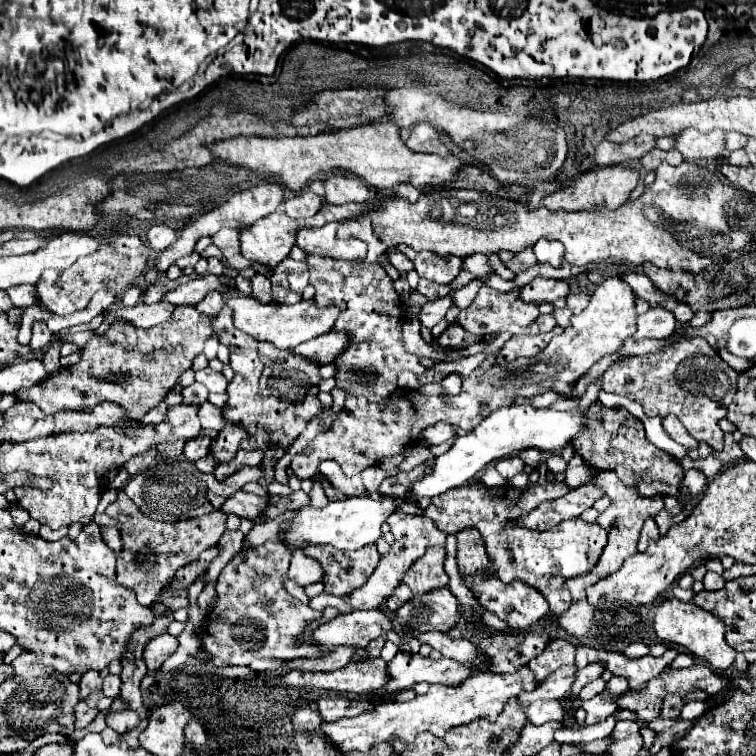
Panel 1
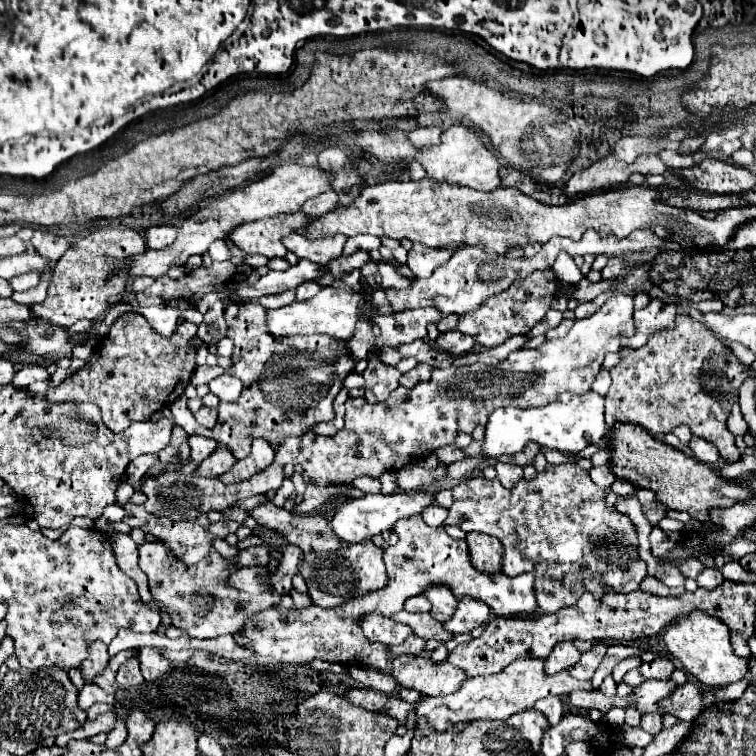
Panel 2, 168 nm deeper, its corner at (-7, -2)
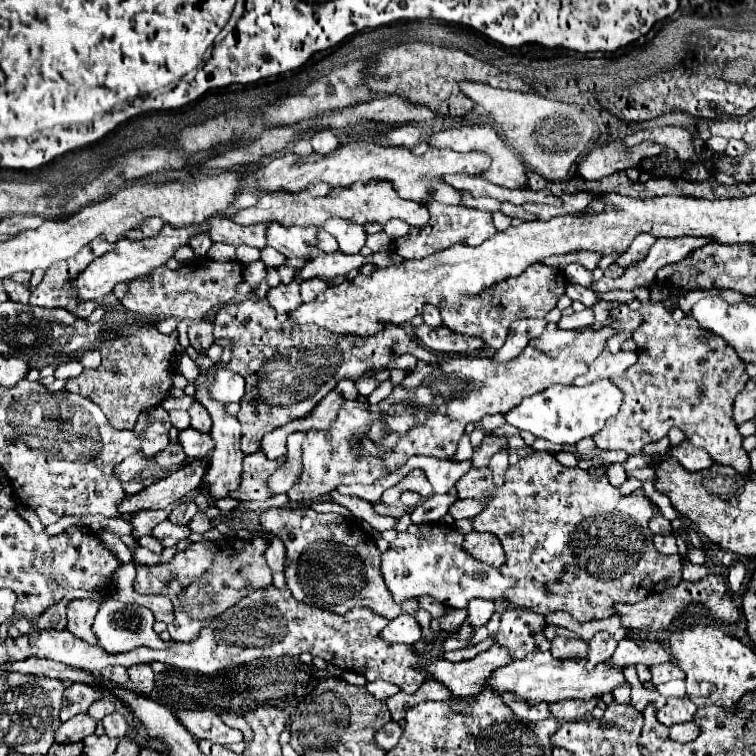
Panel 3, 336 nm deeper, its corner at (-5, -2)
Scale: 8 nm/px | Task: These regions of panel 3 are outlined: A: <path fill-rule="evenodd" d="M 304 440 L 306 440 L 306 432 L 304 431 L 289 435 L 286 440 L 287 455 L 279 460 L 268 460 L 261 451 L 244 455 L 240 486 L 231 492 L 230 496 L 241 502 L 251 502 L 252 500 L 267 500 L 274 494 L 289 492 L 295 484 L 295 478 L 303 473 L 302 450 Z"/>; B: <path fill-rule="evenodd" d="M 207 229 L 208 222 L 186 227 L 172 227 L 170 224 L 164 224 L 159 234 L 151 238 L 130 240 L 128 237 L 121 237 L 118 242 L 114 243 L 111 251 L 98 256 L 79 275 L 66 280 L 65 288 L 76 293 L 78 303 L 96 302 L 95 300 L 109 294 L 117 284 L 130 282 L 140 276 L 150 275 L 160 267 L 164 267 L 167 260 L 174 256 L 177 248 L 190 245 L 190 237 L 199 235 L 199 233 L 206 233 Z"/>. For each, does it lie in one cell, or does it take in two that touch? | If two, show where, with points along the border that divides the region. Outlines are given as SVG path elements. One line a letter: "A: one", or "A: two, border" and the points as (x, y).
A: two, border (284, 458), (283, 462), (266, 481), (267, 486), (274, 493)
B: one

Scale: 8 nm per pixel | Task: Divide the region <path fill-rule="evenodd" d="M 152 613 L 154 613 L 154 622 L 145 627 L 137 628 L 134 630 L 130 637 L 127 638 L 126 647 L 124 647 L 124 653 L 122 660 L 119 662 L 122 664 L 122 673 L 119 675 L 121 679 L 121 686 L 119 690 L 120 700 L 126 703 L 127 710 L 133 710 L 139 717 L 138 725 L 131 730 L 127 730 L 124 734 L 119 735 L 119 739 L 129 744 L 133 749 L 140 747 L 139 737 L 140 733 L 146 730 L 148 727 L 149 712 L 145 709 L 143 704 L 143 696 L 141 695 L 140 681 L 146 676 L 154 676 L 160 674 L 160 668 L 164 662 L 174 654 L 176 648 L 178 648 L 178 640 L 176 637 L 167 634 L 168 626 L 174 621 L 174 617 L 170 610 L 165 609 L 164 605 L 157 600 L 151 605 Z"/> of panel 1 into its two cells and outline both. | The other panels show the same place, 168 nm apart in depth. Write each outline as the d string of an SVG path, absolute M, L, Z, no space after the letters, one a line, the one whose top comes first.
M157 600L152 603L151 610L155 616L154 622L151 622L150 625L146 625L145 627L137 628L137 630L134 630L134 632L130 634L130 637L127 638L126 647L124 647L122 660L119 662L122 664L122 673L119 675L121 686L117 698L120 698L120 700L123 700L126 703L127 710L133 710L139 717L138 725L131 730L127 730L124 734L119 735L119 739L126 742L126 744L129 744L133 749L140 747L140 733L144 732L146 727L148 727L149 712L145 709L145 705L143 704L143 696L141 695L140 687L140 681L147 675L146 665L143 661L143 651L148 641L159 636L159 634L167 633L168 626L174 621L174 617L170 610L165 609L164 605Z
M167 633L159 634L159 636L148 641L143 651L147 675L154 677L159 675L160 668L170 655L175 653L178 645L176 637Z

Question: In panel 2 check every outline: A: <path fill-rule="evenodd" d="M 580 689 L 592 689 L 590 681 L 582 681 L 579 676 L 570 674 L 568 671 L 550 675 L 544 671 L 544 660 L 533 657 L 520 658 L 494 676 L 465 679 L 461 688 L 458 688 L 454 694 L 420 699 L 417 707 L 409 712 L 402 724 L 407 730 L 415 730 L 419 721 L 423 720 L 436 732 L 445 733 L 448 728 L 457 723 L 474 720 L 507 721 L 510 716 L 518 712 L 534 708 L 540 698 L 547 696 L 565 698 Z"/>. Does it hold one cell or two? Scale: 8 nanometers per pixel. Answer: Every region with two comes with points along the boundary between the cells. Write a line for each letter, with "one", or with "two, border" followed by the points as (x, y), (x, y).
A: one

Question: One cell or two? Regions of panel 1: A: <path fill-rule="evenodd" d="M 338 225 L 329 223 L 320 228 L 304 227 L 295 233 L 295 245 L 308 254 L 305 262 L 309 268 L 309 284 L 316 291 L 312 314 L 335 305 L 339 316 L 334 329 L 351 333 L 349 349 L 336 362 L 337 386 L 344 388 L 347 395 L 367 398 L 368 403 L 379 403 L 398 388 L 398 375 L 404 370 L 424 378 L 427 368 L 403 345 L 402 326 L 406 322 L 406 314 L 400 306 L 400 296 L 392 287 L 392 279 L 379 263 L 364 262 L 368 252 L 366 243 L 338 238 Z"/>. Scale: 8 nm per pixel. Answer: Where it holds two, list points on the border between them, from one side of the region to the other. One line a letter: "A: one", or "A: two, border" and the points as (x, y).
A: two, border (308, 255), (314, 254), (342, 259), (363, 259)

